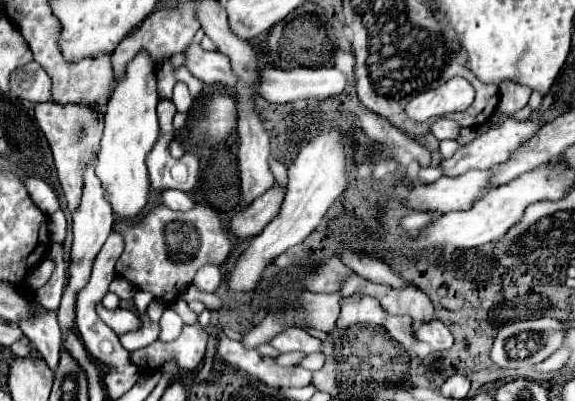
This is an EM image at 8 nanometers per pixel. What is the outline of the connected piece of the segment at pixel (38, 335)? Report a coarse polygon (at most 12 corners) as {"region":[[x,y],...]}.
{"region":[[55,311],[19,323],[51,371],[59,367]]}

